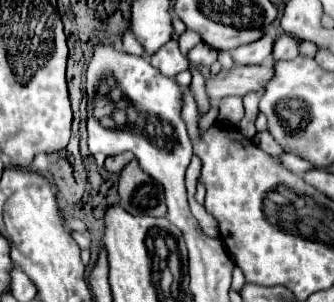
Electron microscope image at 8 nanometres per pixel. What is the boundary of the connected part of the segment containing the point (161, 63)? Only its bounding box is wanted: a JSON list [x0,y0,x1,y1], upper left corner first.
[151,40,189,78]

